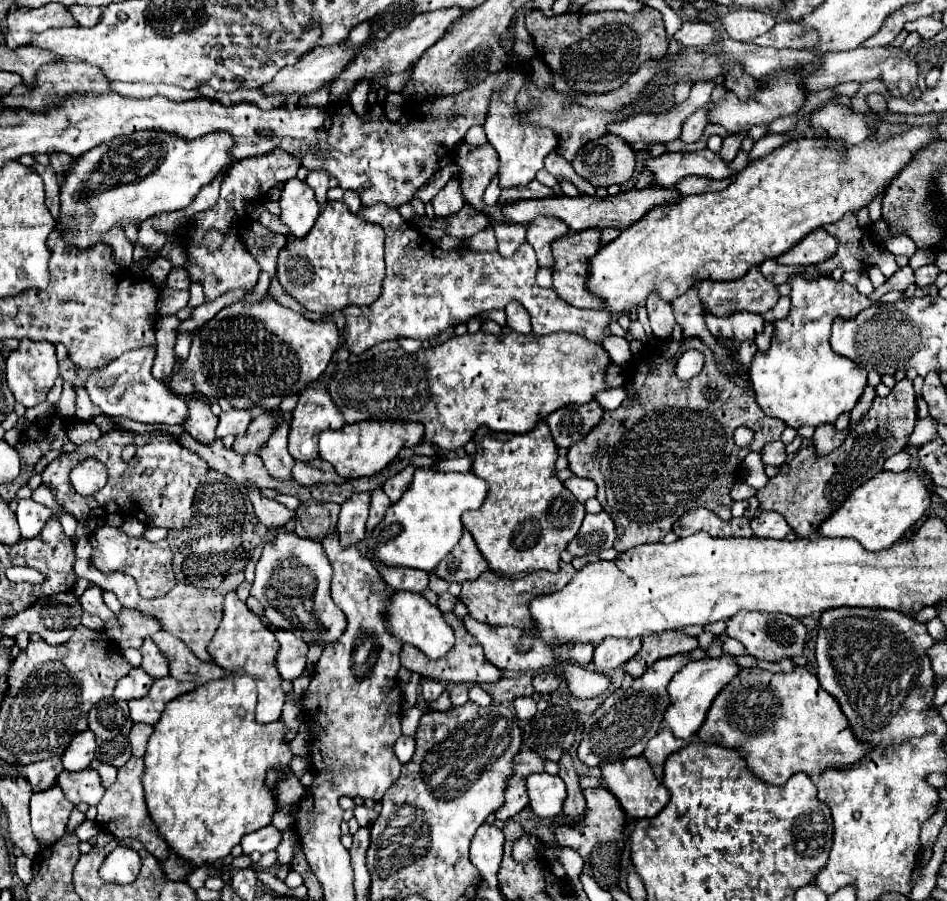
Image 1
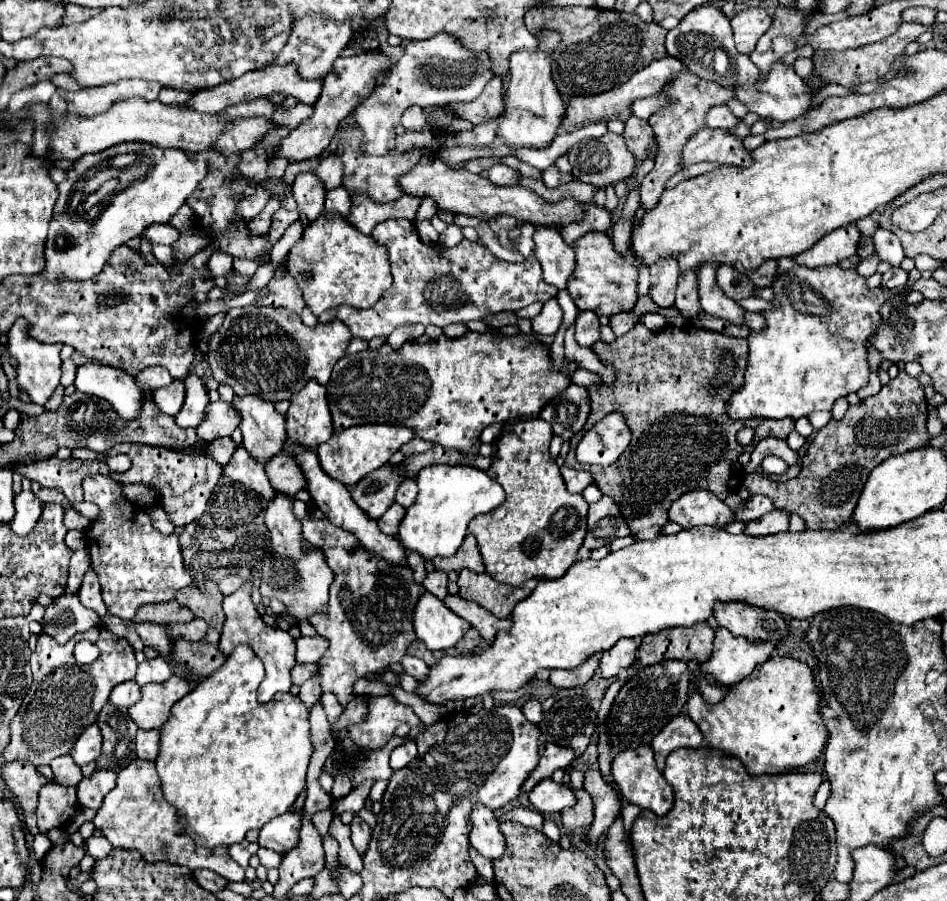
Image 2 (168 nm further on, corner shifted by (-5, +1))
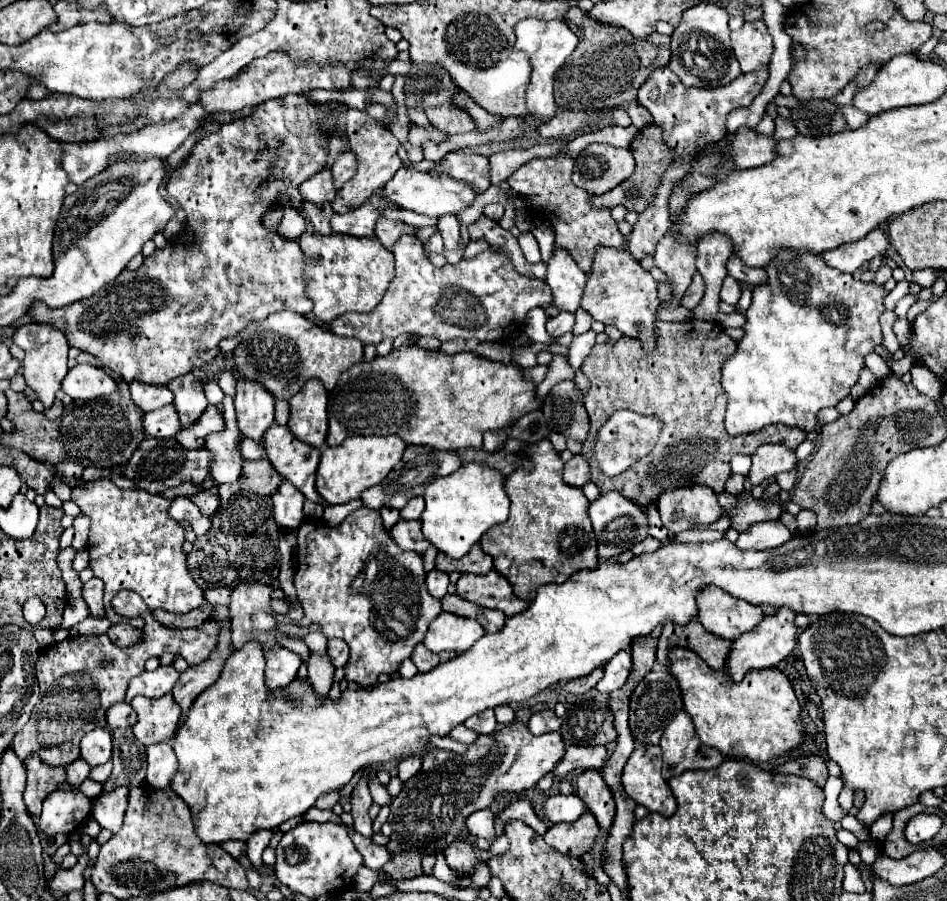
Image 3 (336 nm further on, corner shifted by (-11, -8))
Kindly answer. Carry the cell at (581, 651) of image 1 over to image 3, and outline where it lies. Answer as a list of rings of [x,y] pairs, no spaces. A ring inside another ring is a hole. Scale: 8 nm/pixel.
[[[598,668],[598,670],[592,670],[588,676],[584,676],[584,678],[574,678],[574,680],[570,680],[564,688],[570,692],[570,694],[584,694],[584,692],[588,692],[588,690],[592,690],[596,684],[598,684],[598,680],[602,678],[602,668]]]

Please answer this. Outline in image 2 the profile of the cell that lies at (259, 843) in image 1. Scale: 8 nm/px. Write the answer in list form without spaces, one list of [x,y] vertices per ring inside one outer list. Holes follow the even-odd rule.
[[[294,811],[272,819],[268,825],[264,825],[264,829],[260,829],[258,845],[266,847],[266,849],[272,849],[280,855],[288,853],[298,843],[300,823],[302,823],[300,815],[294,813]]]

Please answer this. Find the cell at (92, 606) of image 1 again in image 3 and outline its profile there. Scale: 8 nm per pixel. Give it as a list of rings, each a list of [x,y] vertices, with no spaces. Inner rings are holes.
[[[92,578],[90,582],[86,582],[84,590],[82,590],[82,598],[84,598],[84,602],[90,608],[90,614],[96,616],[96,618],[104,616],[102,592],[104,592],[104,586],[102,586],[102,580],[98,580],[98,578]]]

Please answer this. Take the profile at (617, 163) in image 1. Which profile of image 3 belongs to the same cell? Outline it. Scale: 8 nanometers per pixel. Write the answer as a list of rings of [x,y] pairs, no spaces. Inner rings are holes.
[[[590,144],[576,156],[572,182],[588,194],[600,196],[624,182],[632,172],[634,158],[626,148]]]

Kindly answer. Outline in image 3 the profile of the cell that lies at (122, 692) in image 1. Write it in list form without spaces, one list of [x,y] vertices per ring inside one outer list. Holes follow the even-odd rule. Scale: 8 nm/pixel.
[[[118,702],[118,704],[110,706],[110,710],[106,712],[106,722],[108,722],[110,730],[130,728],[130,726],[134,726],[134,720],[136,720],[136,714],[128,702]]]

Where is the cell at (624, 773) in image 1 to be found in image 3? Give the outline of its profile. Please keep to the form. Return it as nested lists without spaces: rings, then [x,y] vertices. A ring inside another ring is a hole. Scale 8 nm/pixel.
[[[654,744],[640,746],[632,752],[624,766],[622,784],[626,794],[636,804],[646,806],[650,812],[672,816],[676,812],[676,798],[668,782],[662,778],[660,768],[662,768],[660,746]]]

